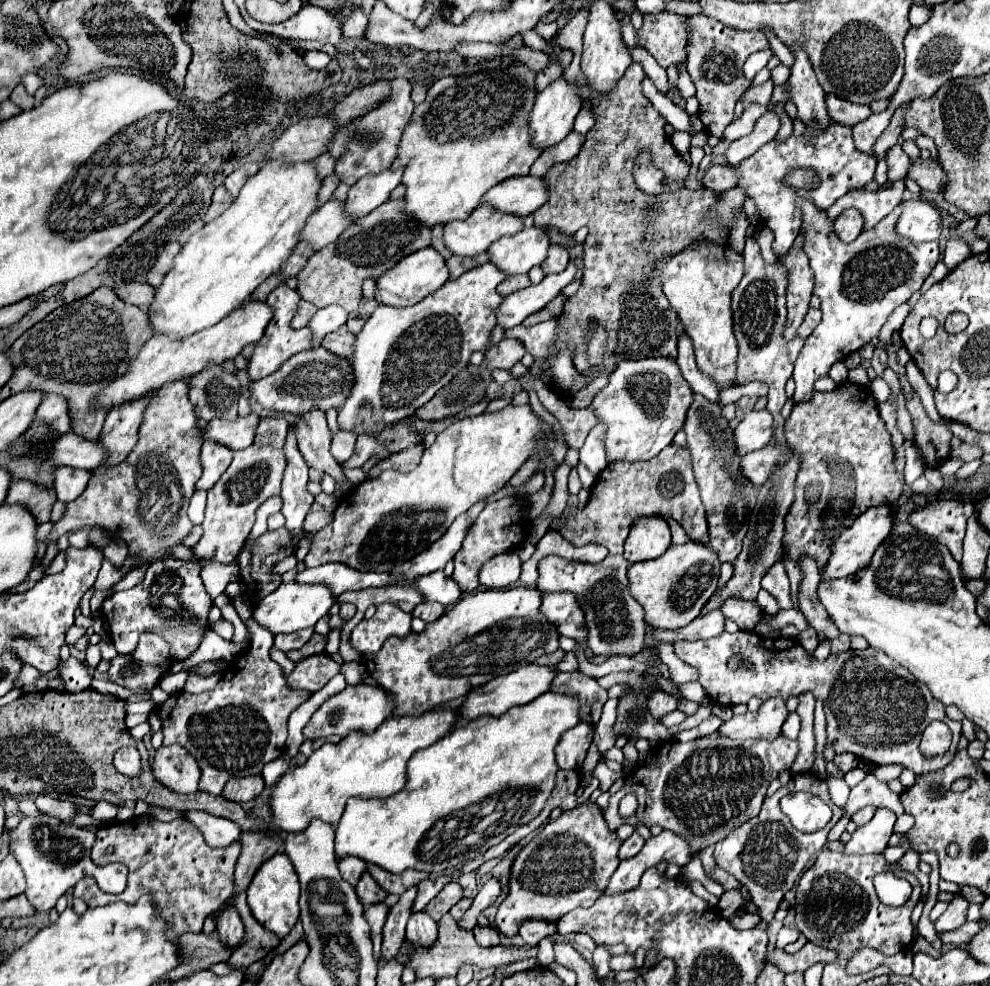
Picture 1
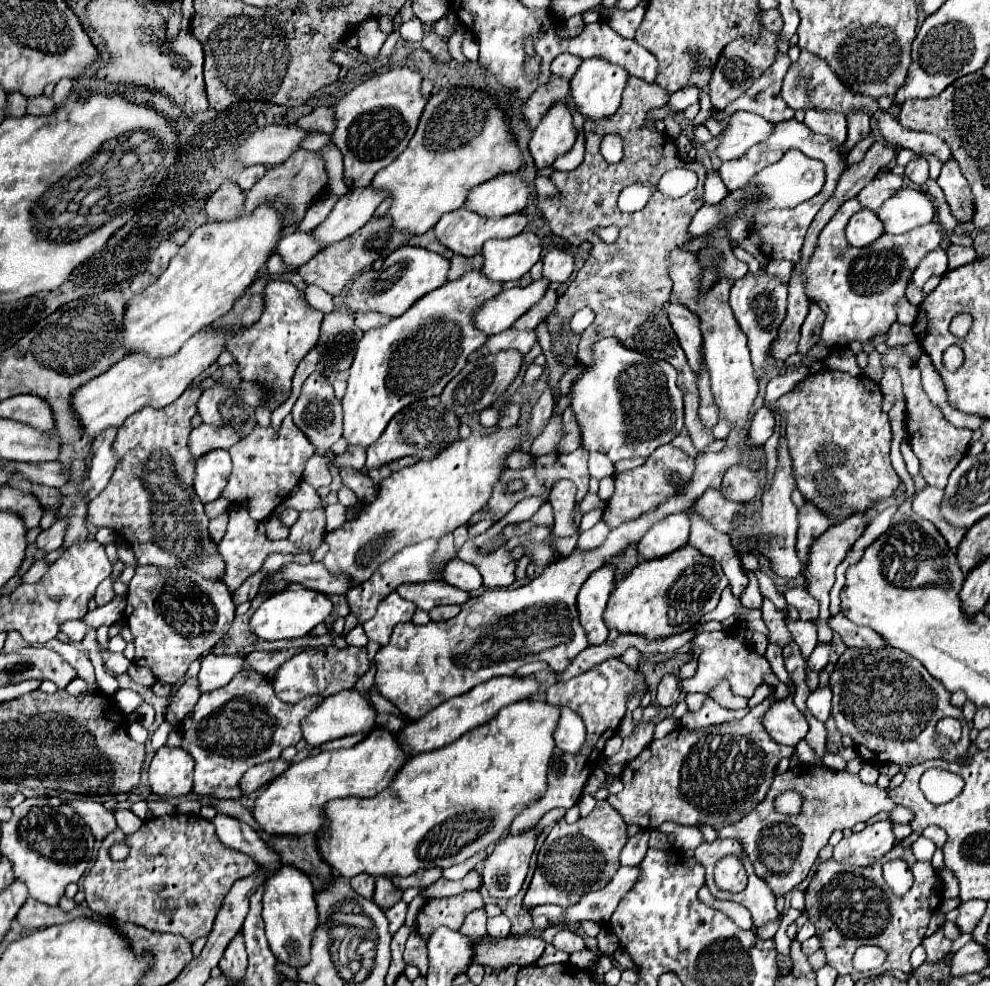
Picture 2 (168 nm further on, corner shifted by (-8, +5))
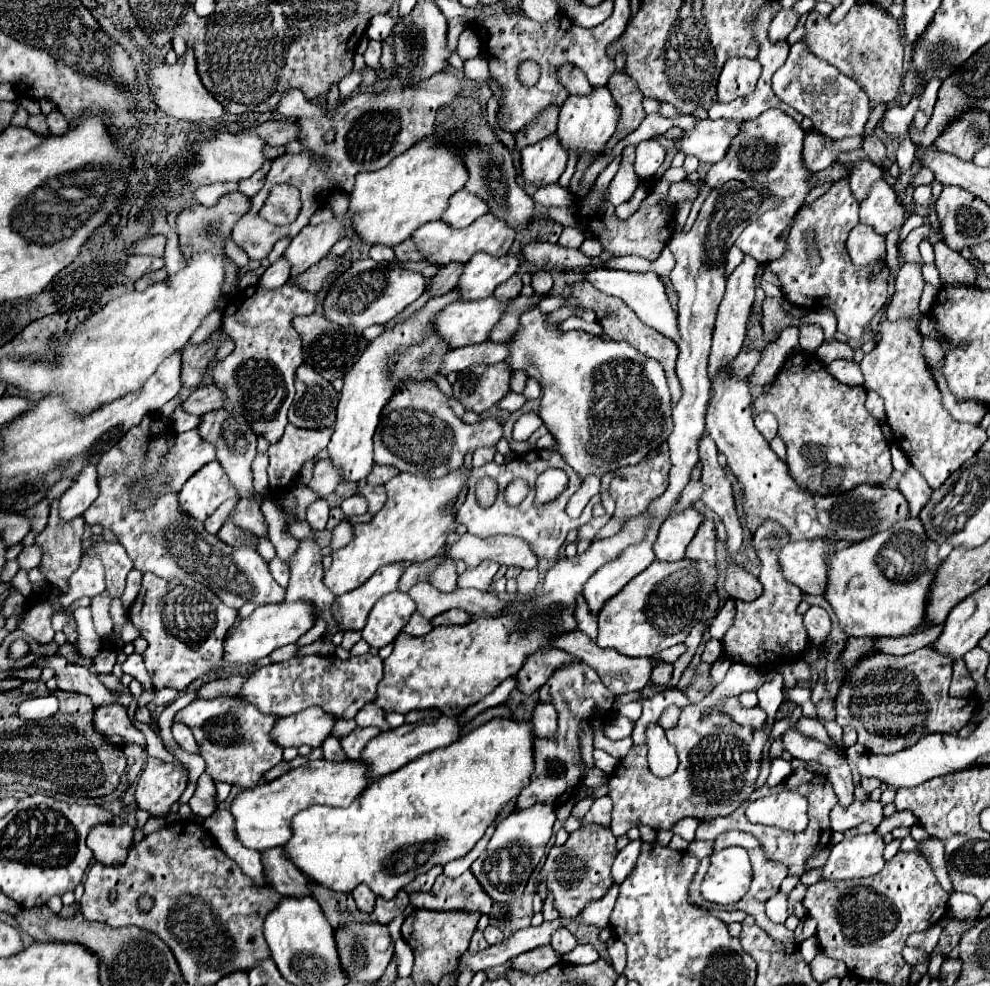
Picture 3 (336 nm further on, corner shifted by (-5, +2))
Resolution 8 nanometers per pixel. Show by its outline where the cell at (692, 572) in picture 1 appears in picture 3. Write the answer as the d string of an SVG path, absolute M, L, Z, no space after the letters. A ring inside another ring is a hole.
M655 560L645 572L635 576L619 594L609 598L599 610L597 646L613 648L623 656L653 656L685 640L691 628L701 620L703 604L711 592L717 568L707 562Z

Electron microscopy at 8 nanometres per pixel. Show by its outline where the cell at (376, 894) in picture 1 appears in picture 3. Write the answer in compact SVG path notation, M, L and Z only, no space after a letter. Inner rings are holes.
M401 890L397 894L397 898L393 898L389 902L385 902L383 898L377 898L377 906L373 910L373 920L379 924L389 924L393 918L403 914L407 904L409 904L409 894L405 890Z

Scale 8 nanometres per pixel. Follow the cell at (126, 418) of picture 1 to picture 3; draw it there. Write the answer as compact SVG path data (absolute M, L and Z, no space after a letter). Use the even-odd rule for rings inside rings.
M87 466L77 480L73 480L73 486L61 496L59 500L59 516L61 520L73 520L81 516L97 498L99 486L97 486L97 468Z

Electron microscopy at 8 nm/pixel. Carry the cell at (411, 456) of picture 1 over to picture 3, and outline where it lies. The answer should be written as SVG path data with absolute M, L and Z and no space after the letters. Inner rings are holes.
M373 466L373 470L371 470L371 474L367 476L367 482L369 484L385 484L387 480L391 480L391 478L395 478L399 474L399 470L395 468L395 466Z

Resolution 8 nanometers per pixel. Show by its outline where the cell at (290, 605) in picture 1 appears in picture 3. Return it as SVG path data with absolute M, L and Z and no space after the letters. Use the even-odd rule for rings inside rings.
M281 602L277 606L257 606L251 616L243 618L227 634L223 644L225 660L231 666L253 664L259 658L269 656L275 648L281 648L285 644L295 644L311 626L313 626L313 618L309 618L309 606L305 606L305 602L295 602L295 604Z

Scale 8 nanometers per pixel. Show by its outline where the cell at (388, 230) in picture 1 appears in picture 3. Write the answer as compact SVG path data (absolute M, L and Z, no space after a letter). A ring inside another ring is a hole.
M323 258L321 262L317 262L315 266L307 268L303 274L295 276L291 282L305 292L317 292L323 286L323 280L327 278L329 272L335 270L335 266L341 262L341 258Z

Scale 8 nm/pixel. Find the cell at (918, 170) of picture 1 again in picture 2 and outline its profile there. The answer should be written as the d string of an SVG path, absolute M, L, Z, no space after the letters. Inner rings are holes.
M950 159L942 165L942 171L940 171L936 181L938 181L940 189L944 191L944 197L950 205L952 215L958 221L970 221L972 211L974 211L972 197L970 197L970 187L968 187L968 181L960 173L960 167L954 159Z

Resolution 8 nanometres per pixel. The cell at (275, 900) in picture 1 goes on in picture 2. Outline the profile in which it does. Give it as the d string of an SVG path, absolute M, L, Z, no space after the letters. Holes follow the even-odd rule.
M282 865L274 871L264 883L264 897L262 897L262 919L266 923L266 937L272 953L292 965L300 967L300 963L308 963L308 947L312 939L312 931L316 929L316 901L314 901L314 887L308 875L292 865Z

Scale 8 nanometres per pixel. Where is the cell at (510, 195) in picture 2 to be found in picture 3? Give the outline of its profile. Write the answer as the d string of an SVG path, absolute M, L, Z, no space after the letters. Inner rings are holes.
M459 190L449 198L449 206L447 206L445 214L441 216L441 220L445 220L445 224L449 224L449 226L465 228L475 218L479 218L481 214L487 214L487 212L489 212L489 208L485 206L485 202L481 202L481 198L477 198L475 194L469 194L467 190Z

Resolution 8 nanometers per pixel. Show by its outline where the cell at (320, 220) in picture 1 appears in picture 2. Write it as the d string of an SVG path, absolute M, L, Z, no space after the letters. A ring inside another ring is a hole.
M294 231L292 235L286 235L280 241L280 247L276 251L282 255L286 265L300 267L308 259L312 259L312 255L316 255L320 249L322 247L314 239L314 231Z

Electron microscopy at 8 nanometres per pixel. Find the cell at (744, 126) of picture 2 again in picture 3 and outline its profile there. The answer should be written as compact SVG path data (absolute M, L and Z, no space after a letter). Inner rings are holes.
M697 120L691 130L685 130L681 138L677 138L677 148L683 154L695 156L699 162L715 164L725 156L733 134L737 134L739 122L725 120Z

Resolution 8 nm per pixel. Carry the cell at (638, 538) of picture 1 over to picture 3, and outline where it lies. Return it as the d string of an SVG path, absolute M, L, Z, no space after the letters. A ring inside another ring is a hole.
M693 506L687 510L679 510L671 518L667 518L663 522L663 526L659 530L659 538L655 542L657 560L667 560L667 562L683 560L685 548L697 534L697 528L701 526L703 520L705 520L705 516L699 510L695 510Z

